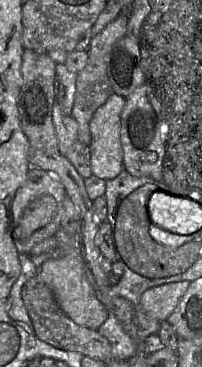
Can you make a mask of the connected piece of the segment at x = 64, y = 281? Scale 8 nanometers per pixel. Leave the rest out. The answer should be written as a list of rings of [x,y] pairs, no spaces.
[[[59,229],[55,237],[61,249],[61,257],[48,259],[38,268],[38,274],[52,290],[54,297],[63,312],[76,324],[98,330],[108,317],[107,308],[99,301],[94,287],[87,278],[87,265],[84,260],[80,239]]]

